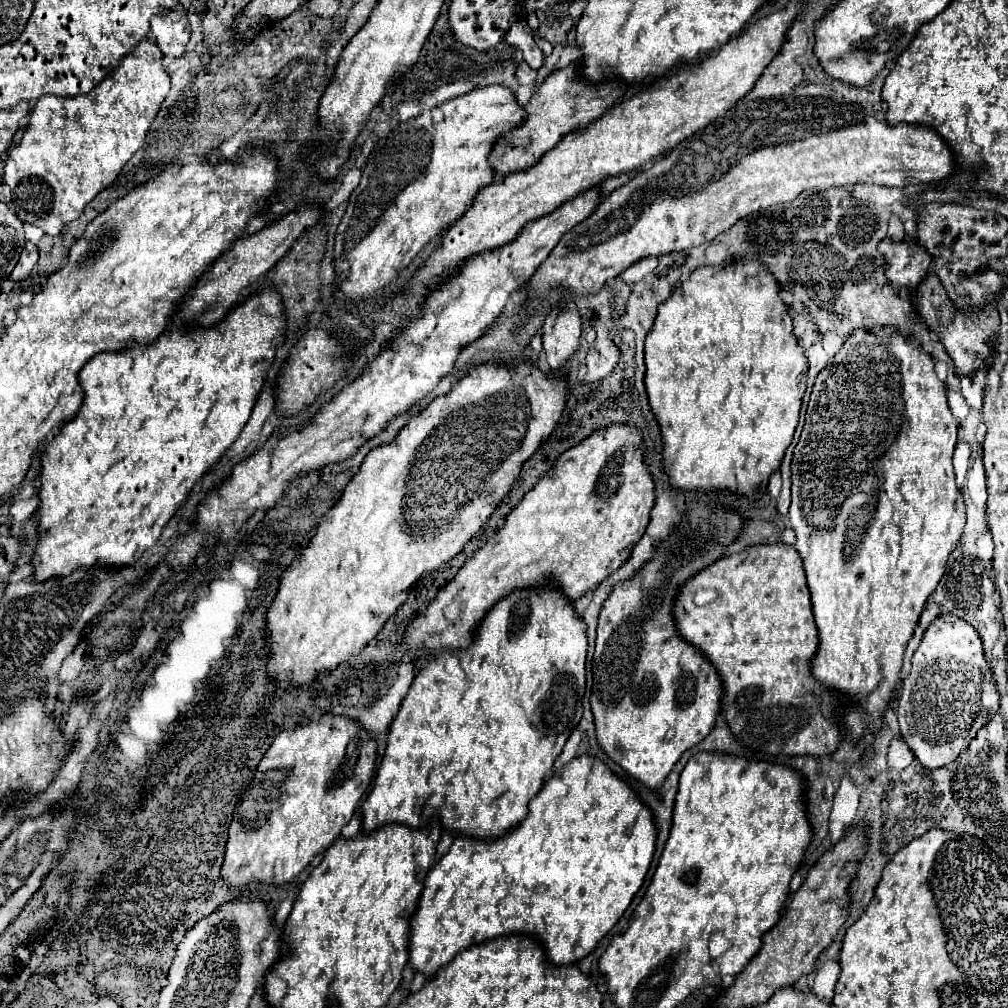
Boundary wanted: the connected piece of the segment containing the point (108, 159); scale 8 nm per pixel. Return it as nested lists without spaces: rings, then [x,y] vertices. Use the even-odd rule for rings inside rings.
[[[144,39],[120,61],[112,77],[104,79],[94,91],[76,97],[42,95],[32,107],[20,145],[10,151],[2,171],[4,183],[12,191],[12,205],[18,219],[40,227],[48,235],[58,235],[66,223],[78,219],[84,207],[118,177],[130,157],[142,147],[148,127],[158,115],[168,89],[170,77],[162,67],[162,51],[154,41]]]

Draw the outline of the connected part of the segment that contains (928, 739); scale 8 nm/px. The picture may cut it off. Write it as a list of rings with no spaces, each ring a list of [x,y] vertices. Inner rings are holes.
[[[944,613],[928,625],[920,647],[914,651],[912,669],[910,669],[910,675],[904,679],[902,697],[898,701],[900,735],[908,743],[908,747],[916,755],[916,759],[926,769],[944,767],[944,765],[952,763],[962,751],[966,751],[966,749],[948,749],[948,747],[944,747],[944,743],[948,743],[954,737],[966,741],[966,739],[970,739],[970,733],[974,737],[978,729],[970,731],[970,725],[968,725],[970,719],[976,719],[976,723],[978,721],[982,723],[982,719],[984,719],[984,723],[986,723],[986,719],[990,719],[996,713],[998,699],[1000,699],[1000,695],[994,685],[994,675],[990,671],[990,665],[982,653],[980,635],[974,631],[972,625],[968,625],[960,617],[956,617],[952,613]]]

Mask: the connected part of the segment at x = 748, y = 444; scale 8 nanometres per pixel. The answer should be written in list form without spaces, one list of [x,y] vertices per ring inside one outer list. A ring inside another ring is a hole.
[[[744,259],[744,262],[734,261],[730,265],[720,265],[720,267],[706,265],[706,267],[696,269],[686,281],[682,281],[674,289],[672,297],[666,299],[658,307],[654,327],[650,329],[650,335],[646,337],[644,347],[646,347],[644,349],[644,353],[646,353],[644,355],[644,361],[646,361],[644,385],[646,385],[646,393],[648,393],[648,403],[660,425],[660,437],[664,443],[662,465],[664,465],[664,473],[668,475],[670,487],[678,489],[678,491],[704,491],[704,493],[730,491],[730,493],[748,497],[750,501],[758,501],[768,487],[770,475],[780,469],[786,447],[792,443],[792,435],[798,425],[802,395],[806,391],[804,371],[808,367],[804,349],[792,337],[792,319],[790,319],[788,309],[782,303],[782,299],[778,299],[778,283],[772,277],[772,273],[768,273],[764,263],[758,259]]]

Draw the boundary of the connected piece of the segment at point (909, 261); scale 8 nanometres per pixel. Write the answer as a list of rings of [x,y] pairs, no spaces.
[[[908,239],[900,243],[880,241],[878,251],[886,257],[886,277],[892,287],[902,287],[906,293],[914,293],[918,283],[928,275],[932,257],[920,247],[912,245]]]

